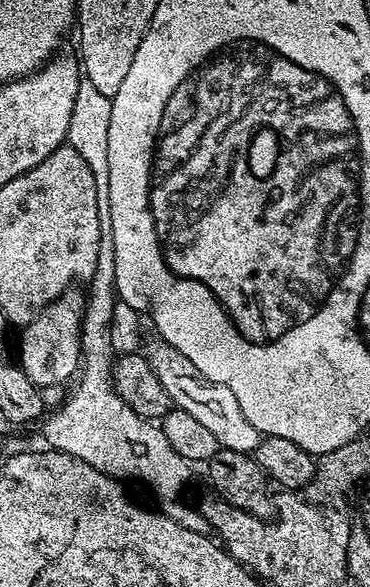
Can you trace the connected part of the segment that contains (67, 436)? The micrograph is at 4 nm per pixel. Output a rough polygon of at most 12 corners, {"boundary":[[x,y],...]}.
{"boundary":[[116,245],[100,249],[80,315],[82,380],[41,424],[45,446],[154,487],[162,514],[205,532],[187,463],[114,391]]}

